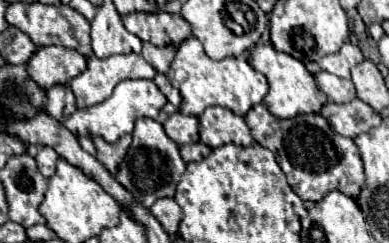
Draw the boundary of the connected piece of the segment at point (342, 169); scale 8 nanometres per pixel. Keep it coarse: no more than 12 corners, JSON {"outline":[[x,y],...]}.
{"outline":[[245,114],[301,200],[365,184],[359,150],[321,114]]}

